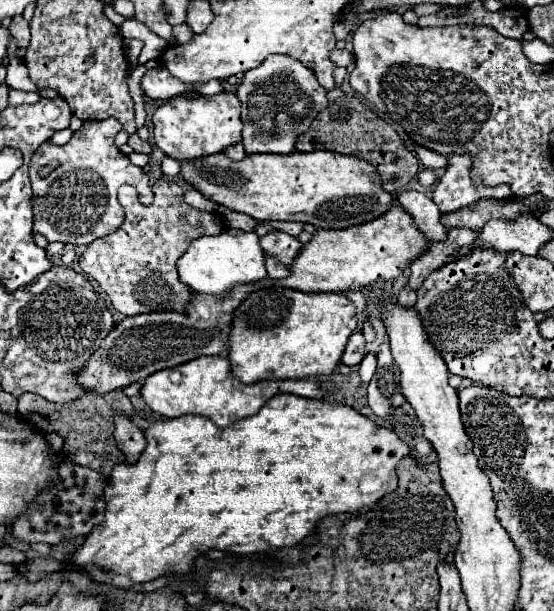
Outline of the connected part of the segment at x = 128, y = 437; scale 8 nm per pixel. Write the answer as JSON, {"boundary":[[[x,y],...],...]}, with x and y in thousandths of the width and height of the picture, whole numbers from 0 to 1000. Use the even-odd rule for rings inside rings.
{"boundary":[[[217,681],[209,684],[209,704],[206,704],[206,717],[213,733],[227,743],[227,756],[242,759],[249,753],[249,743],[264,733],[264,720],[260,720],[260,707],[249,704],[235,684]]]}

